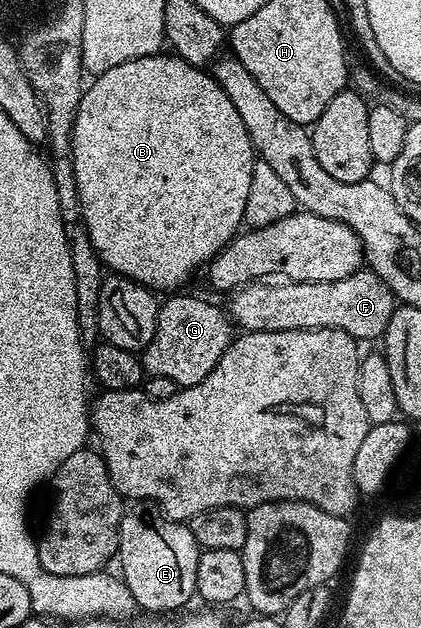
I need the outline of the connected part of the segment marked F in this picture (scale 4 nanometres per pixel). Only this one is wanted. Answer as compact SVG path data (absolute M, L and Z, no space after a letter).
M371 269L355 271L342 281L325 283L293 283L291 281L253 281L231 292L226 310L235 326L249 331L289 331L290 329L310 329L311 327L337 327L350 333L353 339L379 340L390 325L390 317L395 313L398 300Z

